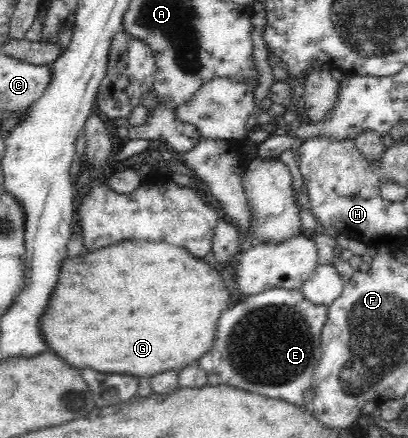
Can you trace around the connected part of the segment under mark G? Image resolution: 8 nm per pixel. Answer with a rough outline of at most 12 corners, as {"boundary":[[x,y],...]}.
{"boundary":[[166,242],[62,260],[42,316],[74,368],[196,363],[230,304]]}

